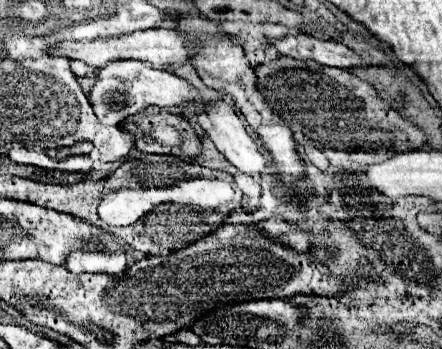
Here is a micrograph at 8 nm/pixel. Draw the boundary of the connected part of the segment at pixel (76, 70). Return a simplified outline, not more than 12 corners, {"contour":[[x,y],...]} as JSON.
{"contour":[[78,60],[70,69],[77,77],[95,75],[95,67]]}

